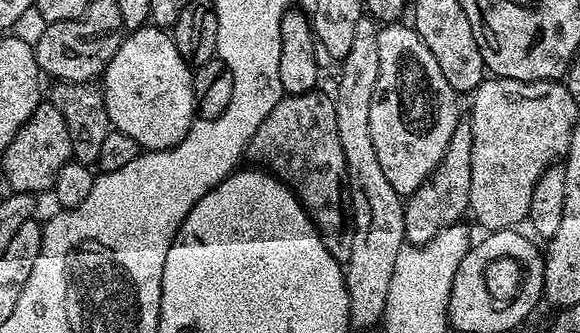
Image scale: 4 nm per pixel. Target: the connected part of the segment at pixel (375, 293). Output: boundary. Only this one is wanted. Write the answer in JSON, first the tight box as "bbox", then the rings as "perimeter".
{"bbox":[332,16,406,317],"perimeter":[[[361,16],[350,41],[350,50],[340,61],[342,69],[332,95],[338,117],[338,139],[346,159],[354,242],[350,261],[344,268],[348,296],[354,299],[356,317],[374,317],[381,311],[380,307],[385,307],[382,301],[389,296],[395,262],[406,243],[404,201],[387,180],[370,134],[370,104],[378,79],[378,31],[374,19]]]}

